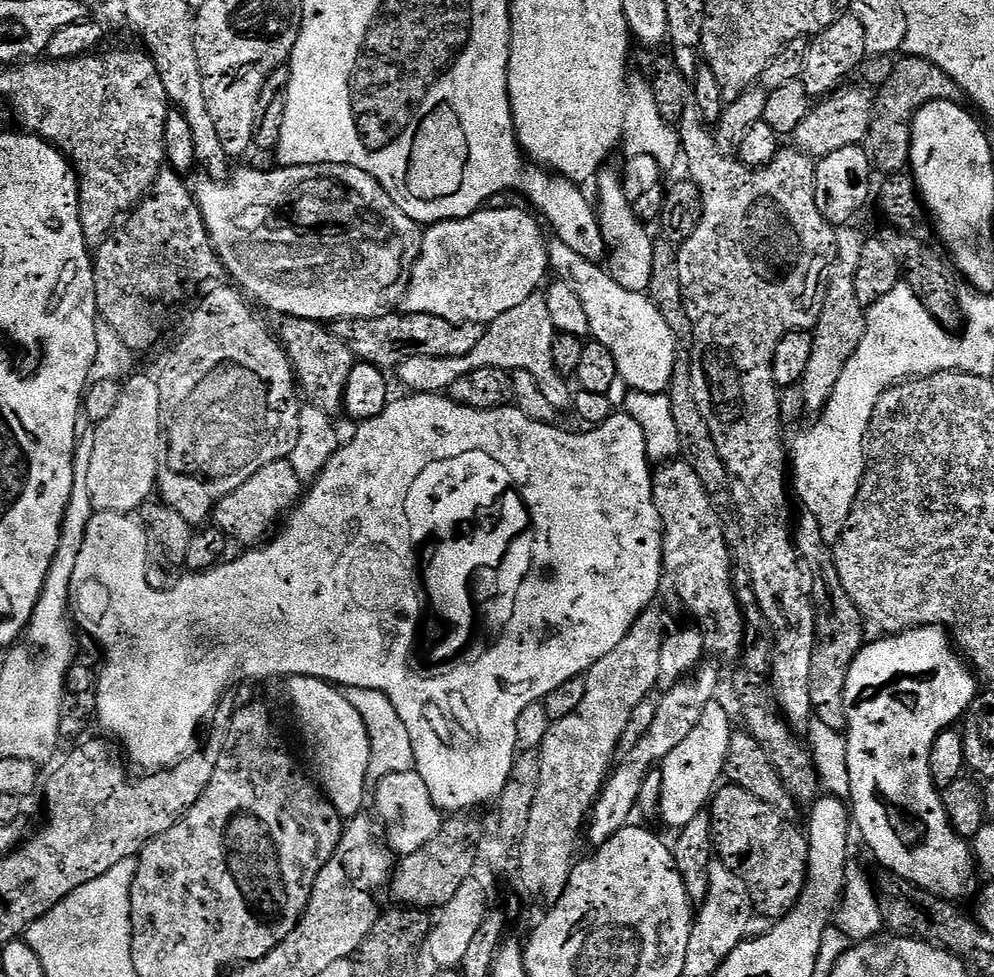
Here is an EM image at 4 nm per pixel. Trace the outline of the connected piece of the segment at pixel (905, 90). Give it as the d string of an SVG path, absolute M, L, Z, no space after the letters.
M905 55L896 60L894 74L875 93L876 111L872 113L872 122L868 131L866 151L872 157L877 173L884 172L885 177L895 176L909 167L912 159L912 123L922 106L935 100L959 101L962 93L959 86L934 62L926 58Z

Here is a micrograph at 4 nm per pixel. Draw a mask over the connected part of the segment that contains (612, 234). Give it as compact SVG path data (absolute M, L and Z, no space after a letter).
M601 171L594 181L596 192L600 195L598 200L598 215L600 217L600 229L605 245L610 246L606 256L606 264L612 276L618 282L618 286L626 286L631 292L647 293L652 275L654 274L654 254L656 244L652 236L647 232L645 221L639 220L633 201L626 198L624 181L621 173Z

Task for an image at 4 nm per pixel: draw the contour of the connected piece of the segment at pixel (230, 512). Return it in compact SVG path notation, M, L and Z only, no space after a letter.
M275 460L270 466L266 466L258 474L254 474L254 478L250 478L250 482L246 482L246 486L242 486L234 494L230 494L222 500L214 513L215 527L222 529L235 543L237 540L240 544L248 544L244 546L259 545L281 523L282 517L291 513L292 509L301 503L302 488L300 492L300 486L302 486L302 480L295 473L294 466L288 460Z

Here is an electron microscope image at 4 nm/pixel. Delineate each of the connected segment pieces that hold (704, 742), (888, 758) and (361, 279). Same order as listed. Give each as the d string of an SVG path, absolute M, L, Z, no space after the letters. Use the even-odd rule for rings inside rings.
M719 702L706 706L700 724L678 745L674 754L664 759L662 774L662 796L659 819L665 820L672 830L686 826L698 814L705 811L724 776L724 763L730 750L730 738L734 731L728 712ZM720 780L720 781L719 781Z
M935 626L931 628L909 628L906 632L888 634L880 639L884 640L876 640L873 644L872 641L865 643L846 674L844 705L848 719L846 735L848 737L848 765L850 766L850 816L854 821L855 831L856 828L860 831L865 846L872 851L872 856L881 864L879 866L881 869L894 873L901 880L908 880L917 888L925 888L926 891L932 892L941 900L956 902L959 901L959 896L964 896L968 892L968 883L972 880L972 868L974 872L974 853L969 841L962 839L953 830L951 822L948 821L941 789L937 788L930 774L930 750L934 746L934 742L940 737L940 733L949 731L955 725L952 723L956 719L959 721L975 702L978 695L977 677L974 675L973 669L962 659L961 653L950 643L950 637L943 628Z
M276 166L273 172L259 172L256 168L244 168L240 173L238 171L229 179L227 182L221 182L214 179L204 178L202 179L200 185L195 185L194 195L196 198L196 205L200 208L200 213L204 215L204 225L208 227L208 236L212 239L212 245L216 247L216 254L220 258L220 263L222 265L223 271L225 273L229 272L234 279L240 280L239 287L243 289L245 293L257 305L265 304L268 308L273 308L276 312L281 312L281 317L291 318L293 320L319 320L321 322L335 322L337 320L376 320L380 316L387 316L393 310L399 309L401 307L403 298L406 293L408 293L408 283L412 280L412 268L398 268L398 252L396 250L420 250L420 241L422 239L422 230L414 230L416 221L412 220L410 222L396 222L396 218L407 218L408 216L400 208L394 208L392 203L394 198L390 198L390 194L386 194L386 190L381 184L377 188L372 186L372 198L384 198L384 200L376 200L374 202L374 210L378 210L382 216L388 218L388 222L392 224L392 228L396 230L396 242L392 244L392 248L376 248L372 244L362 244L362 240L350 240L350 238L344 238L342 244L336 244L330 242L330 244L320 244L324 236L318 236L316 232L312 230L278 230L278 212L282 210L282 204L286 202L288 198L288 186L292 182L292 174L290 174L290 168L283 166Z

